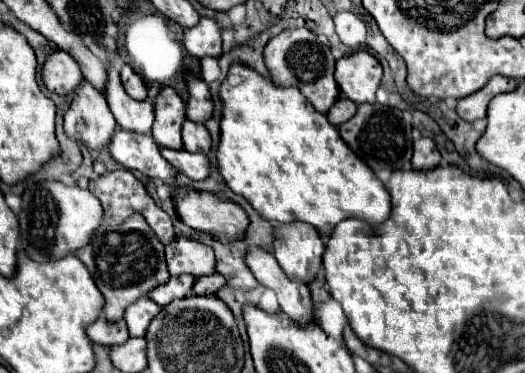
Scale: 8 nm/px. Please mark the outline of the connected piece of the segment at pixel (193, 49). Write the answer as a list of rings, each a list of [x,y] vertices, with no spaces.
[[[201,18],[193,28],[183,32],[183,46],[195,58],[221,56],[221,28],[211,18]]]

